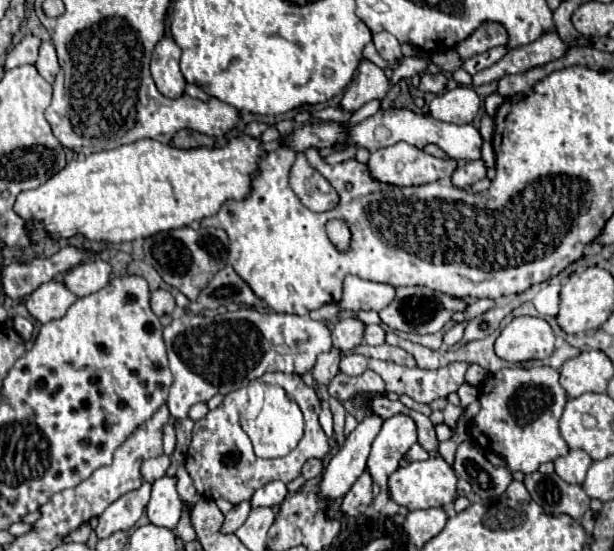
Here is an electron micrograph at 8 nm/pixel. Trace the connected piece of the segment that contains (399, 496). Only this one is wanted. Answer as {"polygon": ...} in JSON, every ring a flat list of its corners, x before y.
{"polygon":[[432,457,426,461,414,461,406,467,398,467,388,481,390,487,390,499,394,499,398,505,406,507,408,511,416,509,430,509,430,507,444,507,456,499,456,483,458,477,442,457]]}

